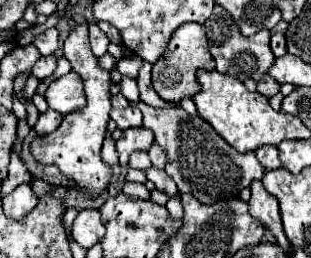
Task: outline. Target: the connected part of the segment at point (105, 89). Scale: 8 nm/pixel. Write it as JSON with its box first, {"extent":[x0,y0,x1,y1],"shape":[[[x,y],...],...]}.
{"extent":[31,24,111,196],"shape":[[[77,24],[77,28],[71,30],[69,38],[63,44],[63,54],[69,60],[71,70],[81,74],[81,78],[83,78],[87,106],[67,114],[55,132],[51,132],[47,136],[33,138],[31,154],[41,164],[59,166],[59,170],[67,178],[71,178],[77,186],[81,186],[89,194],[97,196],[109,184],[109,178],[111,178],[111,168],[105,162],[101,162],[101,144],[105,140],[109,110],[111,110],[111,92],[109,92],[111,90],[111,76],[105,68],[99,66],[97,58],[93,56],[91,48],[89,48],[87,24]]]}

